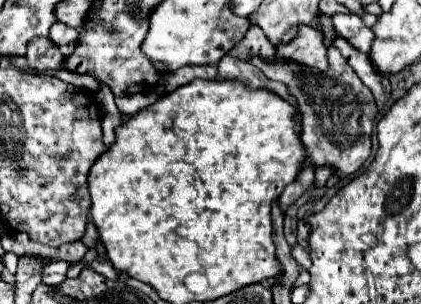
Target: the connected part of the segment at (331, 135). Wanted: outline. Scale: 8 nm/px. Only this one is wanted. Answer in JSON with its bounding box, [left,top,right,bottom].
[251,47,377,179]

